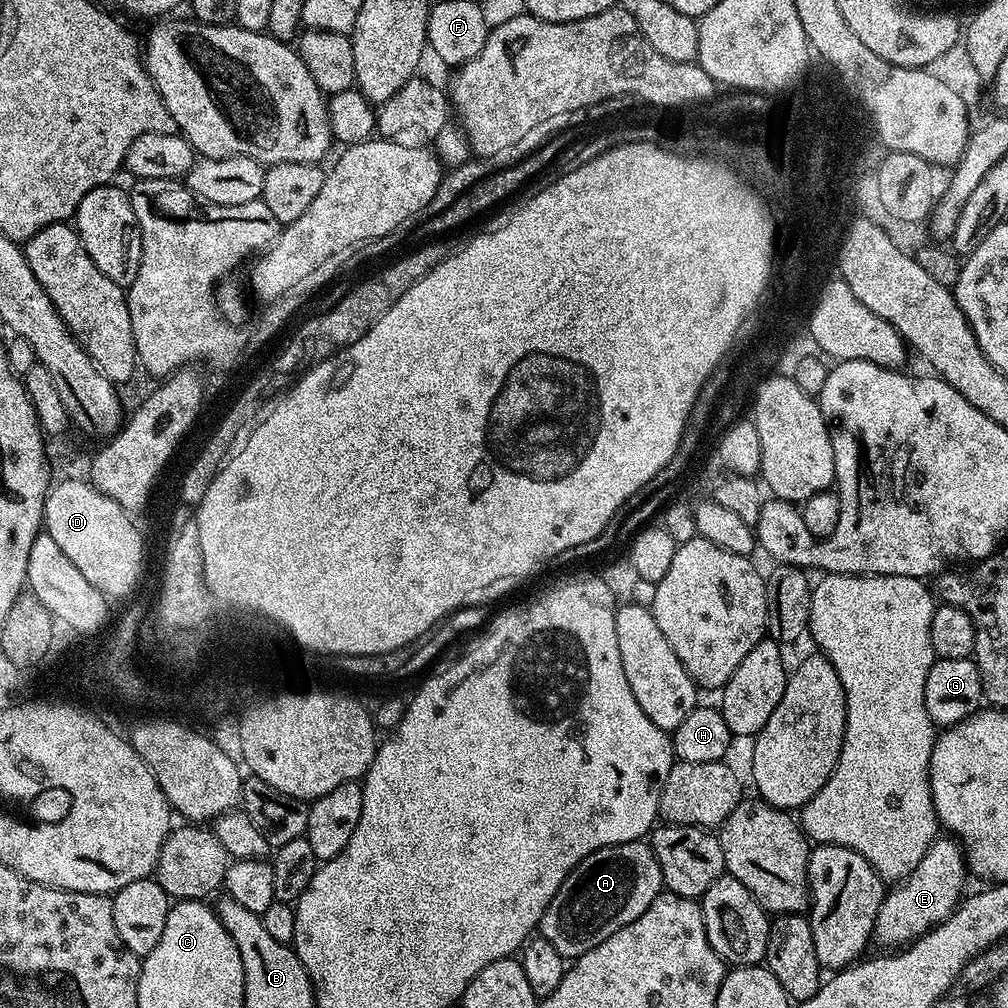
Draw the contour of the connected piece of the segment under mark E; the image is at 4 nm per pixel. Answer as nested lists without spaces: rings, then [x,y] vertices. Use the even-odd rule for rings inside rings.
[[[936,839],[928,847],[926,854],[922,854],[922,862],[914,866],[912,873],[906,879],[899,881],[893,887],[896,888],[893,892],[891,889],[885,895],[872,931],[877,945],[885,944],[888,950],[907,946],[955,912],[957,904],[966,892],[964,889],[966,861],[963,847],[955,839],[947,839]]]

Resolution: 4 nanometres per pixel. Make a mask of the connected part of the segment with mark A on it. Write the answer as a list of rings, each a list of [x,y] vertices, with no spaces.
[[[635,840],[606,846],[578,862],[566,882],[562,882],[540,920],[539,935],[560,956],[581,956],[586,950],[594,950],[598,942],[606,942],[622,926],[637,920],[663,888],[662,870],[652,853],[651,843]]]

